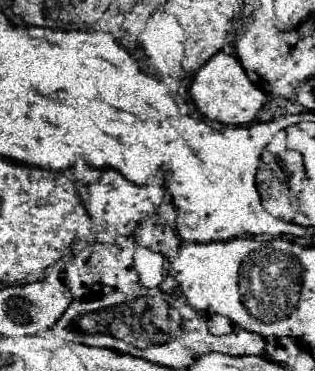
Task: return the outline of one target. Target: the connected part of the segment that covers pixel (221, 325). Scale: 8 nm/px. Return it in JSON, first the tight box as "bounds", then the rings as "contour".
{"bounds":[206,316,234,336],"contour":[[[210,316],[210,318],[206,320],[206,324],[208,324],[208,330],[210,330],[214,336],[222,336],[222,334],[234,330],[232,324],[230,324],[230,320],[226,320],[224,316]]]}

